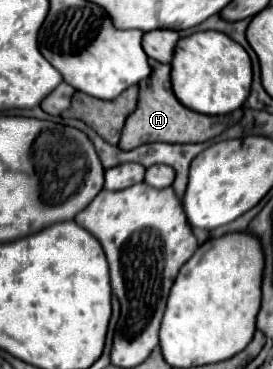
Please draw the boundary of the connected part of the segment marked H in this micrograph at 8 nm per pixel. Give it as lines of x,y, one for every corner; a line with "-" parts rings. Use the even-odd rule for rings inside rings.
151,60
151,70
153,70
151,76
147,80
139,82
137,110
131,114
131,118
127,118
121,140
119,140
119,146
123,150
133,150
133,148
137,148
141,144
149,144
149,142
169,142
169,144
207,142
241,120
241,116
243,116
241,110
227,114
227,118
225,118
225,116
207,116
207,114
199,114
199,112
185,108
171,90
171,66

